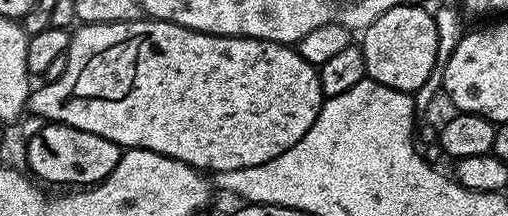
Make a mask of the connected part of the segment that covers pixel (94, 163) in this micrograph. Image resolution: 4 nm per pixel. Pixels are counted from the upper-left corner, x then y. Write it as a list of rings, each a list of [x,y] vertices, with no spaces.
[[[63,122],[47,123],[28,140],[28,164],[37,177],[45,176],[52,184],[91,186],[101,183],[118,166],[122,151],[119,144]]]

